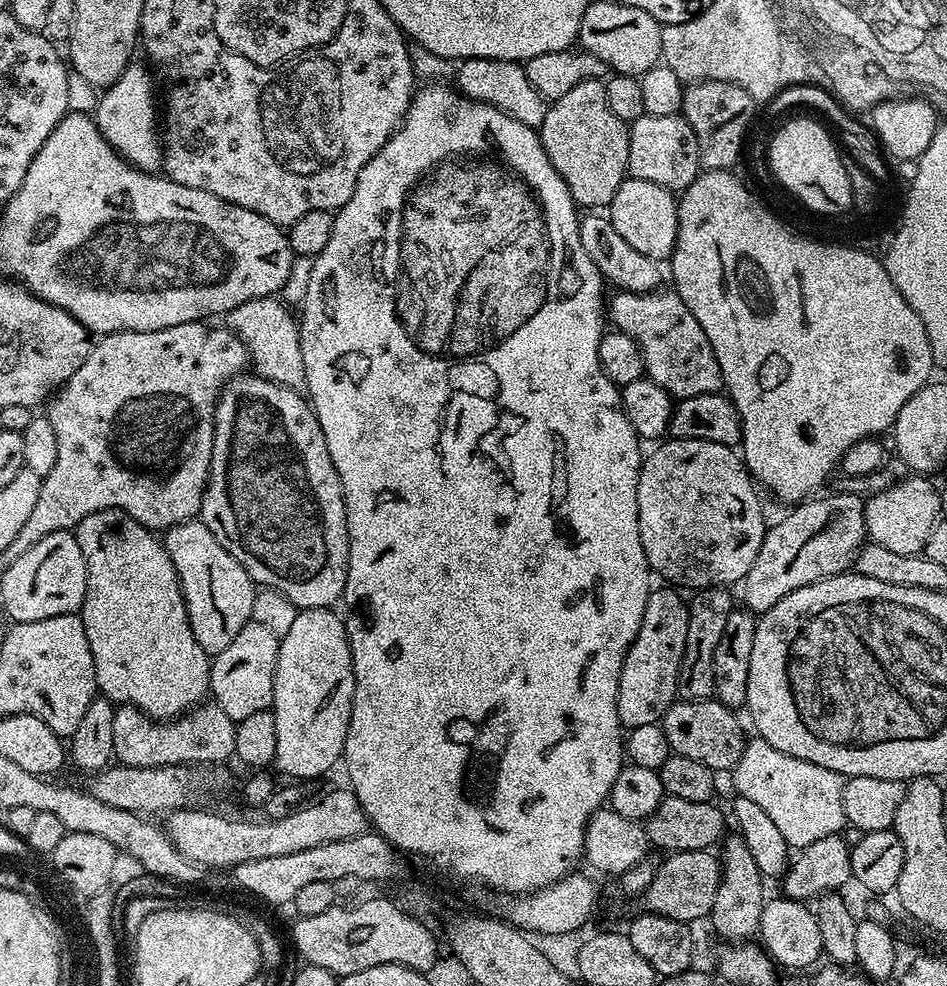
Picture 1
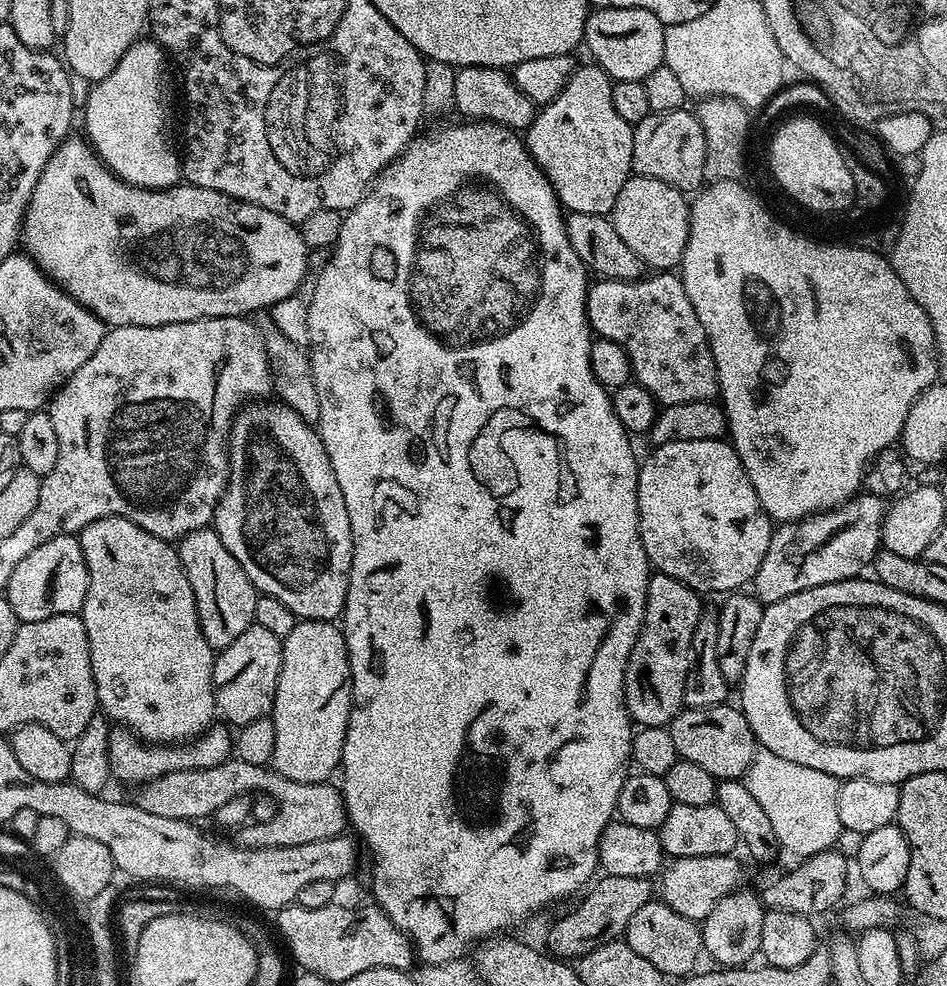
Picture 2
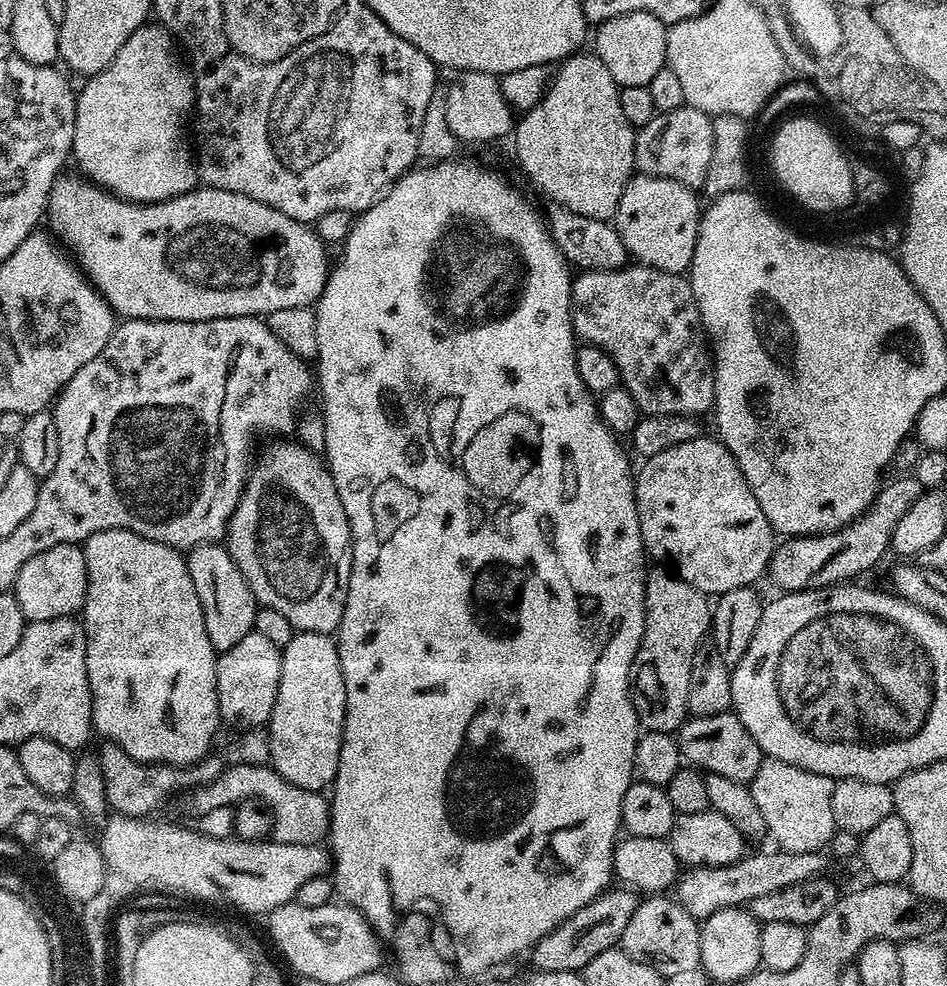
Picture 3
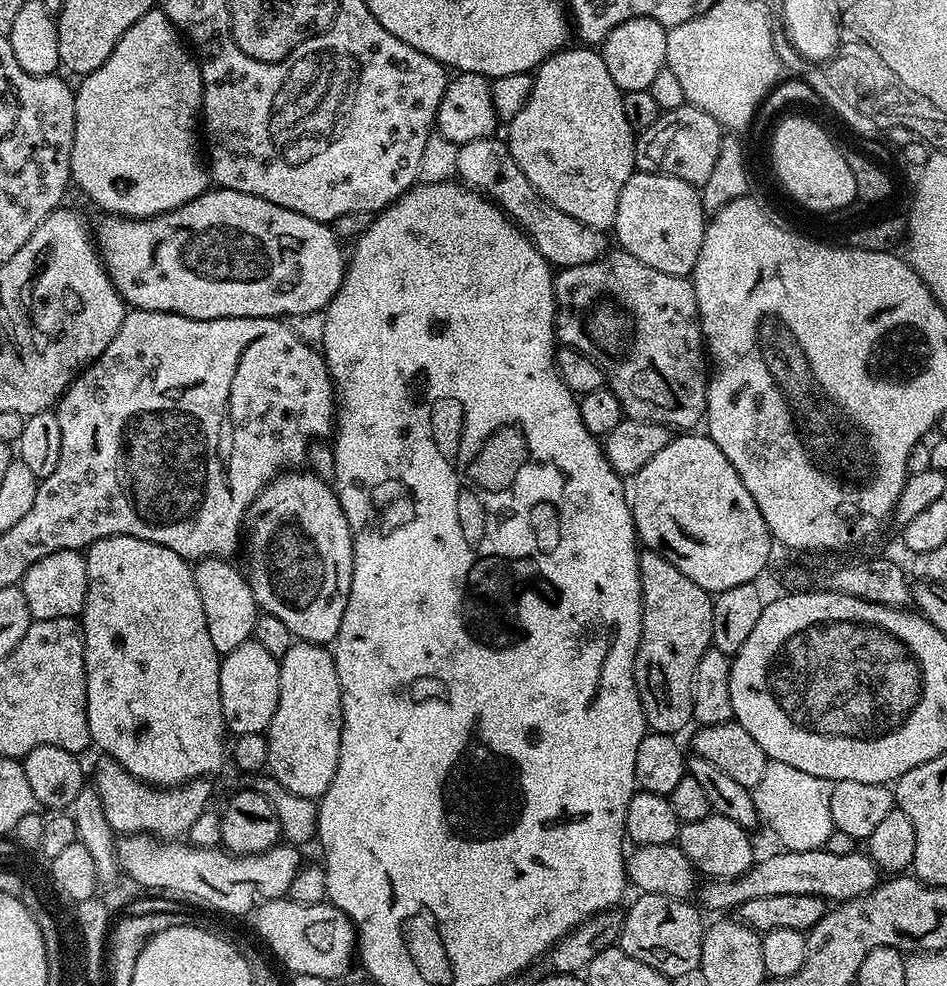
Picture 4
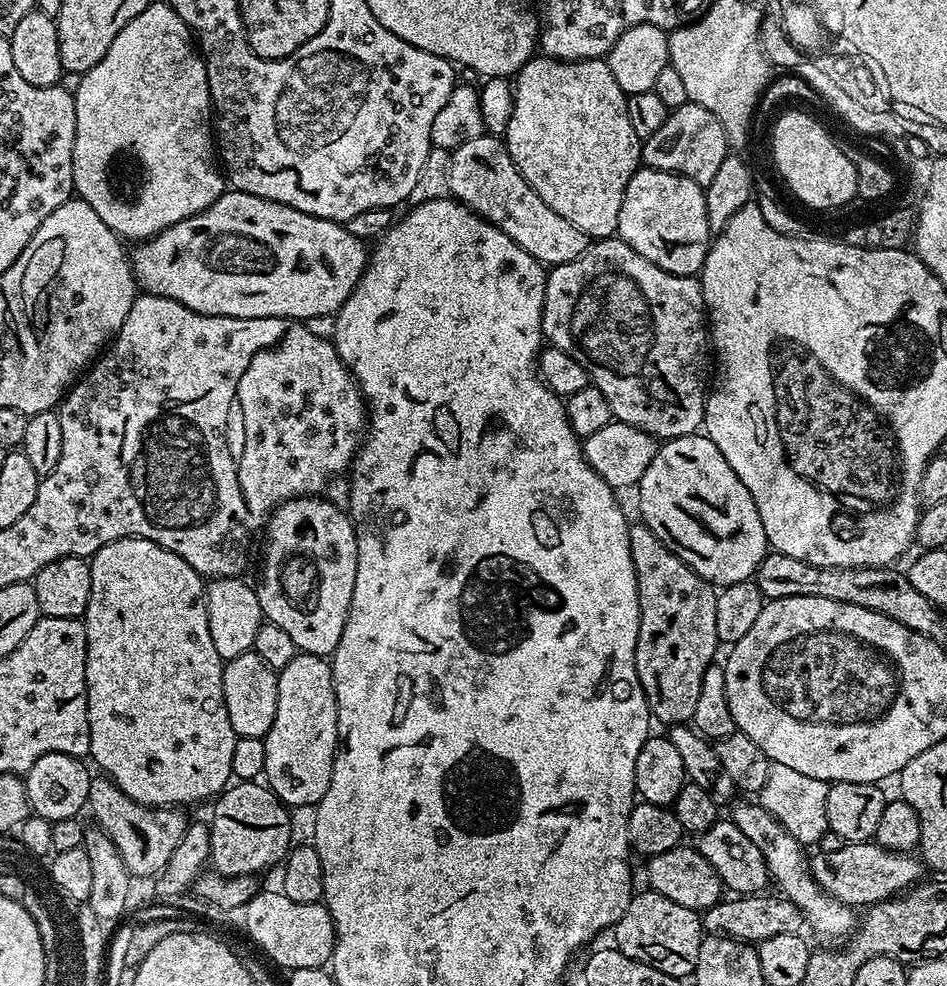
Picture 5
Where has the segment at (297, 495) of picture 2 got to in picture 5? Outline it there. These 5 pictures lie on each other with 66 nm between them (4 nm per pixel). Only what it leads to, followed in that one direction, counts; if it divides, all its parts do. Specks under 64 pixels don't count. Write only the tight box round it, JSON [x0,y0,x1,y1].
[255,496,358,657]

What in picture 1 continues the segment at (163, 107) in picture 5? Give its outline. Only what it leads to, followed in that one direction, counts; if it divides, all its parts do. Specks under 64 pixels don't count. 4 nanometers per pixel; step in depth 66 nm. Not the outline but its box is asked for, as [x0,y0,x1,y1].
[94,64,162,173]

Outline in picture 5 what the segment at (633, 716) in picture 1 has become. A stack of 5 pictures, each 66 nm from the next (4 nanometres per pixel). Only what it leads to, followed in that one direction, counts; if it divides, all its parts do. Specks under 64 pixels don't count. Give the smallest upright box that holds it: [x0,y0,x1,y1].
[628,522,718,726]

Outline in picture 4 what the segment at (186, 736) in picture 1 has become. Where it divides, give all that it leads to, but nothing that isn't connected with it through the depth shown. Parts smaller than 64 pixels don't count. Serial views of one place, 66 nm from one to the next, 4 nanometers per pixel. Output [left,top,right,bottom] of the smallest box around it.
[90,755,213,842]

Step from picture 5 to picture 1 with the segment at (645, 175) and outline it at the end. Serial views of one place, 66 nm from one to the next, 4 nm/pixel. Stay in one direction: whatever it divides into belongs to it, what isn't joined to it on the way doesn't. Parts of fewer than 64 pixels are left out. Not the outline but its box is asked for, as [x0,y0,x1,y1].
[606,178,678,262]

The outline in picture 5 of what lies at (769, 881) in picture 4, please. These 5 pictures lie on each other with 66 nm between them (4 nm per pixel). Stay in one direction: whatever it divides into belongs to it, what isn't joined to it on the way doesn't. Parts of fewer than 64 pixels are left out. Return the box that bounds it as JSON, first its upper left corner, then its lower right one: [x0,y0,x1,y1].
[810,842,922,910]

